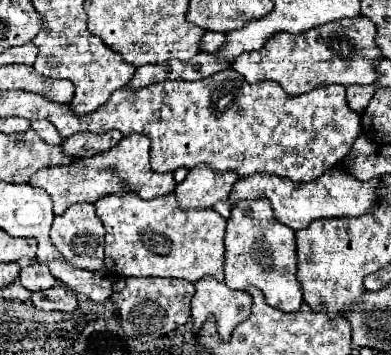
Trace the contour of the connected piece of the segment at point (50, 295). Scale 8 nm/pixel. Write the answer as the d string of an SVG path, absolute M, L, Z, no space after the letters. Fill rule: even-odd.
M54 286L50 290L40 290L32 294L32 304L38 310L60 310L74 312L78 308L78 296L66 286Z

